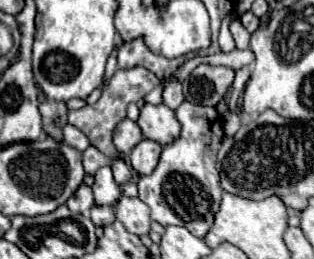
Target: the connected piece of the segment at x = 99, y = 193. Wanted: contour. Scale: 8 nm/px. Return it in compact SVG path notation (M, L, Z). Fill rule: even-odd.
M100 167L96 173L94 173L94 185L92 185L92 191L94 191L94 203L96 205L116 205L118 197L120 197L120 187L114 183L112 179L112 171L110 167Z

